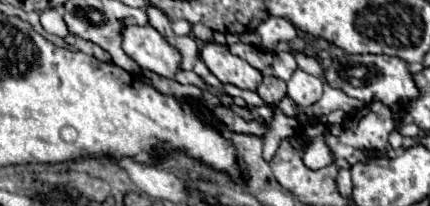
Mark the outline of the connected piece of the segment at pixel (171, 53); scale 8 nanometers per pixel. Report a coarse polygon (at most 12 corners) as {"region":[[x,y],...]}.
{"region":[[124,27],[140,69],[174,77],[180,53],[152,27]]}

